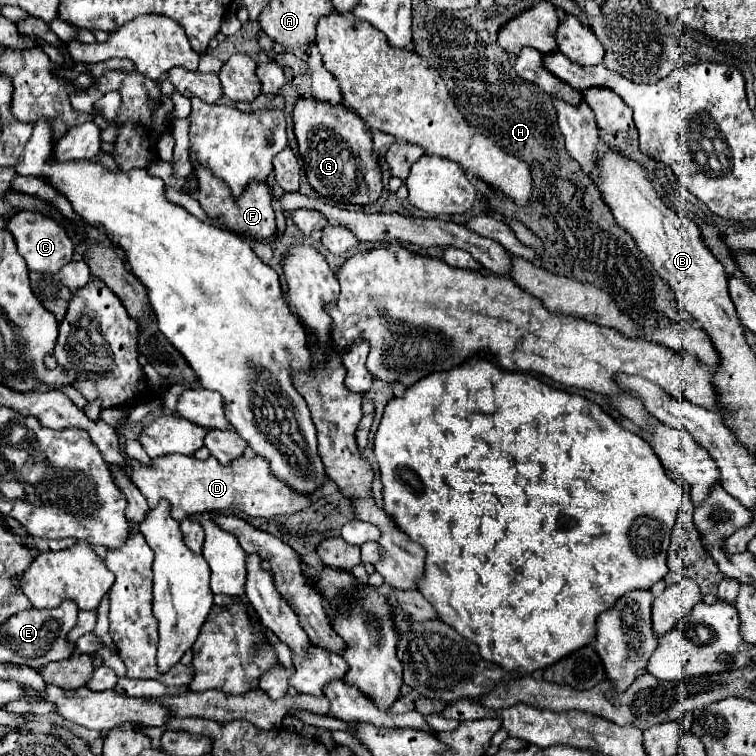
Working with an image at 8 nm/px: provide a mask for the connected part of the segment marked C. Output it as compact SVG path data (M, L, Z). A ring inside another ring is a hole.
M19 211L11 217L7 217L5 221L7 221L9 233L15 237L19 255L27 261L27 267L31 271L57 273L63 265L67 265L71 261L75 245L71 243L65 229L57 221L53 221L49 217L43 217L41 213L33 213L33 211Z

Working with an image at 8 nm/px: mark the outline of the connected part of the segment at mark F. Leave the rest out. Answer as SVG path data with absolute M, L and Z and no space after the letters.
M197 169L197 177L199 177L199 191L197 191L197 201L201 203L203 211L207 213L207 217L211 221L221 223L227 231L251 239L251 241L265 241L265 239L273 239L277 237L277 225L275 225L275 211L271 205L271 193L267 189L265 183L249 183L249 187L245 189L245 193L241 197L233 197L229 193L229 187L211 175L209 169Z

